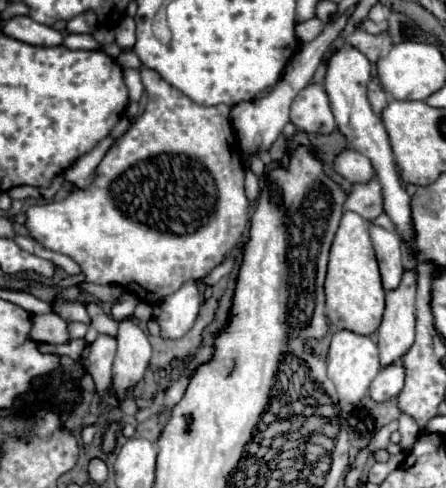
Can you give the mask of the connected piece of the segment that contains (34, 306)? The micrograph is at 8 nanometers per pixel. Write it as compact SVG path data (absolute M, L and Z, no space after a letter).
M30 299L18 301L18 305L34 313L32 315L34 329L30 331L30 339L42 341L42 343L52 343L52 345L66 343L70 339L68 323L62 317L58 317L50 307L48 309L40 309L40 303L32 303Z

